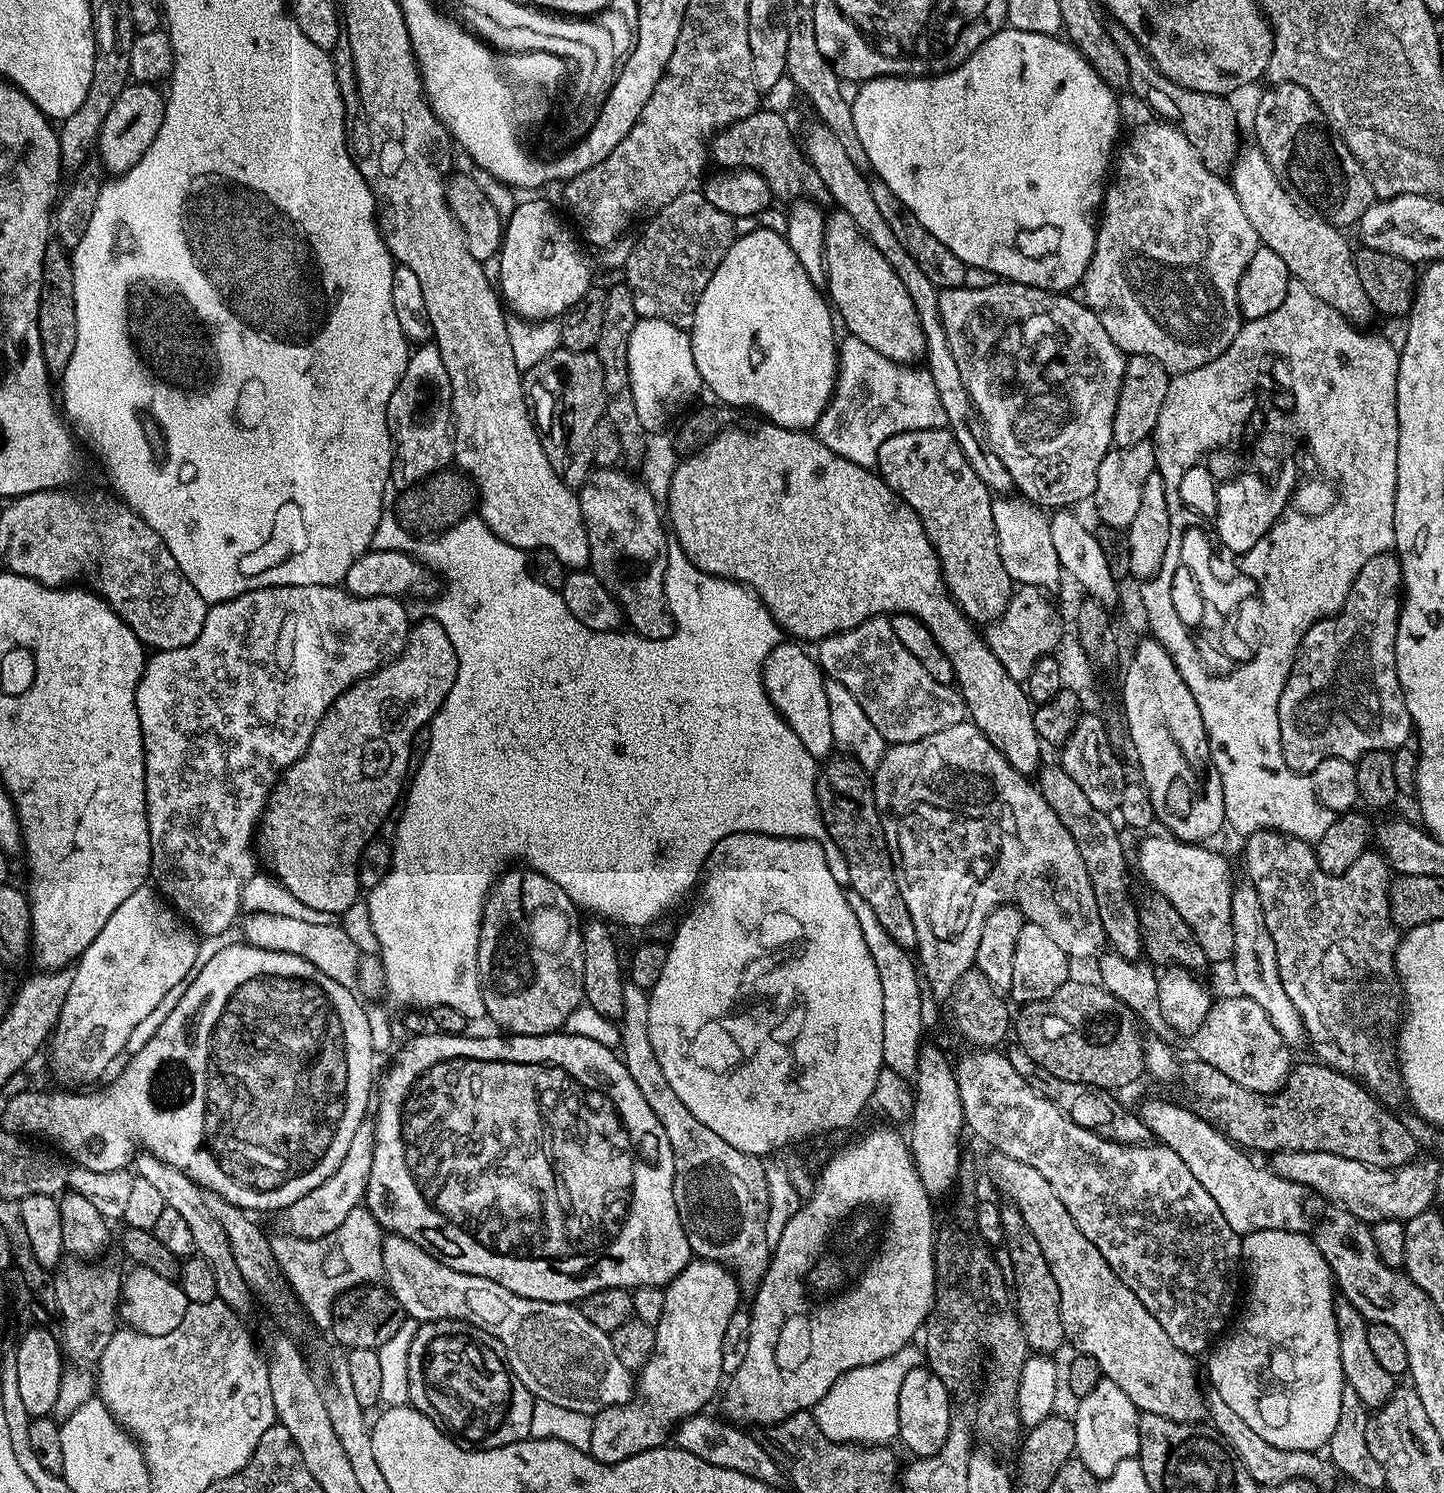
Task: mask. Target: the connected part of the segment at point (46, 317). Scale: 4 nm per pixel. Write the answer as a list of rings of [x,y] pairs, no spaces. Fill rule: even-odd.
[[[49,242],[42,258],[42,294],[38,310],[38,330],[42,338],[42,354],[49,373],[62,374],[74,354],[74,342],[78,338],[78,318],[74,306],[74,270],[69,249],[59,242]]]

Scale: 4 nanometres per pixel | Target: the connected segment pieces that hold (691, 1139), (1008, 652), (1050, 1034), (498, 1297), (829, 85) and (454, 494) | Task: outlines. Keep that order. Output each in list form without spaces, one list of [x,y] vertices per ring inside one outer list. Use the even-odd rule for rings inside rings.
[[[631,982],[625,983],[622,1014],[618,1021],[619,1051],[626,1070],[630,1070],[630,1078],[638,1082],[642,1098],[646,1098],[658,1122],[662,1122],[666,1138],[670,1138],[670,1150],[674,1150],[674,1202],[682,1230],[686,1230],[693,1257],[720,1264],[736,1277],[741,1293],[755,1293],[770,1259],[770,1245],[766,1242],[768,1191],[761,1157],[734,1150],[730,1142],[718,1138],[714,1130],[702,1126],[702,1122],[682,1106],[670,1082],[666,1082],[666,1074],[662,1074],[654,1045],[650,1043],[648,997],[645,989]]]
[[[1028,584],[1019,585],[1013,593],[1011,602],[1007,604],[1006,610],[999,619],[987,627],[984,634],[991,652],[1002,662],[1006,672],[1021,684],[1027,681],[1030,669],[1040,658],[1053,653],[1064,633],[1057,622],[1052,620],[1052,610],[1044,604],[1041,596],[1043,595],[1034,592]],[[1030,600],[1033,603],[1032,610],[1030,610]]]
[[[1070,978],[1062,986],[1058,986],[1058,990],[1054,990],[1054,994],[1050,994],[1050,998],[1046,998],[1042,1002],[1030,1002],[1023,1005],[1019,1009],[1020,1013],[1015,1013],[1014,1016],[1014,1036],[1018,1039],[1018,1046],[1022,1050],[1026,1050],[1026,1054],[1030,1054],[1030,1058],[1034,1058],[1034,1062],[1038,1062],[1040,1068],[1050,1070],[1050,1074],[1054,1074],[1054,1078],[1062,1078],[1066,1082],[1078,1082],[1085,1084],[1090,1088],[1102,1088],[1107,1090],[1117,1090],[1116,1088],[1124,1088],[1127,1084],[1132,1084],[1141,1075],[1145,1075],[1144,1067],[1144,1044],[1140,1040],[1140,1032],[1136,1029],[1138,1023],[1137,1017],[1133,1015],[1131,1009],[1119,1000],[1114,994],[1105,990],[1099,983],[1083,984],[1082,981],[1076,978]]]
[[[395,1234],[383,1237],[382,1262],[384,1280],[392,1296],[404,1307],[405,1313],[417,1322],[430,1320],[465,1320],[467,1324],[486,1330],[498,1342],[502,1342],[509,1368],[515,1376],[530,1390],[536,1400],[555,1402],[565,1410],[578,1410],[587,1416],[610,1406],[626,1404],[634,1395],[634,1376],[614,1355],[611,1335],[598,1326],[593,1326],[580,1313],[579,1307],[558,1302],[542,1302],[534,1298],[522,1298],[490,1278],[478,1278],[474,1274],[462,1274],[446,1266],[438,1258],[426,1254],[419,1242],[407,1240]]]
[[[797,7],[788,14],[788,41],[786,42],[787,79],[812,103],[816,111],[815,119],[826,125],[830,131],[839,134],[840,141],[848,147],[854,166],[861,170],[868,168],[866,150],[856,140],[854,133],[854,114],[852,106],[840,97],[838,86],[841,78],[836,75],[827,58],[818,50],[818,38],[814,38],[814,22],[809,9]]]
[[[459,470],[435,472],[433,476],[427,476],[417,484],[407,485],[401,492],[404,493],[397,498],[394,505],[396,521],[416,538],[427,538],[437,532],[446,531],[459,520],[473,515],[478,504],[478,493],[472,477]]]

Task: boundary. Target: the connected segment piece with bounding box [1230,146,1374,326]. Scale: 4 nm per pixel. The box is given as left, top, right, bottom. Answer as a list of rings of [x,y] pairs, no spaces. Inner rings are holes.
[[[1259,146],[1246,147],[1237,155],[1235,163],[1230,168],[1230,183],[1238,202],[1242,202],[1242,210],[1246,210],[1246,218],[1250,218],[1250,226],[1258,234],[1263,247],[1274,250],[1282,262],[1286,262],[1289,273],[1299,283],[1305,284],[1322,302],[1326,302],[1343,319],[1352,321],[1353,324],[1363,325],[1363,320],[1368,320],[1374,316],[1374,309],[1370,298],[1366,298],[1366,290],[1362,290],[1362,281],[1358,279],[1358,270],[1354,259],[1353,245],[1348,245],[1348,240],[1343,231],[1335,228],[1327,220],[1320,219],[1315,214],[1309,214],[1302,210],[1301,205],[1288,196],[1288,191],[1280,184],[1280,179],[1274,174],[1274,170],[1268,164],[1268,159],[1264,157],[1264,151]]]

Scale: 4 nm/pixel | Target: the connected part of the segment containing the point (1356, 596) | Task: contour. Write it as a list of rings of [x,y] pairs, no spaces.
[[[1392,552],[1374,554],[1366,566],[1362,566],[1360,576],[1352,585],[1352,591],[1348,594],[1348,600],[1344,607],[1333,616],[1327,616],[1318,621],[1304,636],[1297,652],[1297,658],[1292,666],[1292,673],[1284,683],[1282,697],[1278,702],[1279,738],[1282,742],[1283,757],[1286,759],[1286,766],[1290,770],[1301,774],[1310,774],[1318,766],[1318,762],[1324,762],[1326,758],[1346,758],[1350,761],[1359,760],[1362,754],[1372,752],[1392,752],[1402,745],[1409,743],[1413,735],[1414,725],[1410,714],[1406,710],[1406,702],[1402,694],[1402,686],[1398,682],[1398,670],[1396,669],[1396,627],[1400,621],[1400,606],[1402,603],[1402,577],[1400,574],[1399,559]]]

